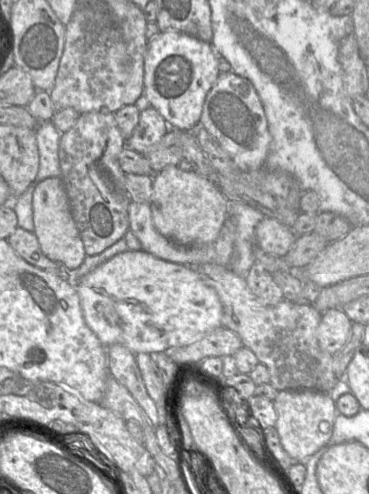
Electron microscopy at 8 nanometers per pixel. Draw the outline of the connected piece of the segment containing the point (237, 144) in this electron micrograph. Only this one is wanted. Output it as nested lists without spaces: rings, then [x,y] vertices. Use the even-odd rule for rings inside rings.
[[[232,71],[219,73],[205,97],[199,123],[216,139],[241,170],[251,171],[265,166],[271,136],[260,98],[248,79]]]

